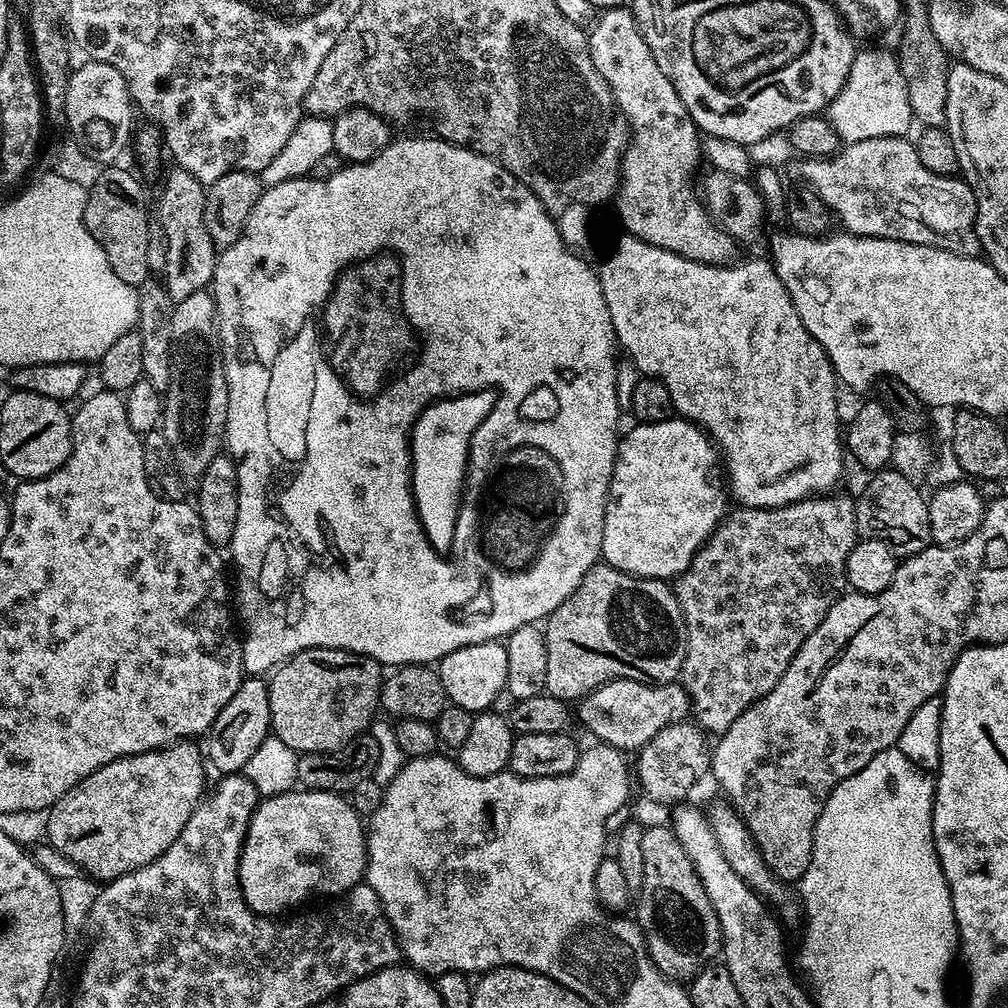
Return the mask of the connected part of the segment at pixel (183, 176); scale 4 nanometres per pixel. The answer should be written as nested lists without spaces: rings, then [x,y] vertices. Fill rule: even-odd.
[[[176,166],[173,169],[165,178],[164,189],[160,192],[158,215],[166,234],[166,270],[162,274],[162,280],[168,291],[167,299],[179,302],[190,298],[190,294],[205,291],[211,285],[218,251],[203,226],[205,185],[195,180],[185,168]]]

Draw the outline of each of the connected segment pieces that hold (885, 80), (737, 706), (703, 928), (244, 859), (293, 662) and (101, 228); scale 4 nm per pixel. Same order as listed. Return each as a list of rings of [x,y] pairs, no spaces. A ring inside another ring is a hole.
[[[882,48],[857,51],[847,82],[826,109],[828,121],[841,141],[852,143],[866,138],[904,136],[914,124],[909,103],[908,81],[899,57]]]
[[[836,495],[810,496],[807,500],[799,500],[781,508],[745,508],[740,506],[735,509],[737,512],[729,511],[721,520],[716,531],[712,533],[711,538],[696,551],[696,557],[690,562],[688,569],[682,575],[676,577],[674,581],[676,601],[679,602],[684,615],[684,625],[688,635],[684,664],[680,667],[679,679],[692,700],[691,715],[694,717],[695,723],[705,733],[724,733],[751,704],[758,702],[766,694],[770,694],[770,690],[774,690],[778,678],[782,678],[786,666],[790,666],[794,654],[798,654],[802,642],[806,642],[806,638],[810,634],[814,634],[814,630],[820,625],[822,618],[826,618],[830,606],[834,606],[834,602],[845,595],[844,571],[846,570],[846,558],[850,558],[850,550],[854,550],[858,539],[856,500],[853,497]]]
[[[654,826],[643,829],[643,879],[642,888],[635,901],[635,923],[640,925],[644,941],[648,947],[654,966],[669,980],[677,982],[691,981],[707,964],[713,963],[721,955],[720,923],[714,906],[710,906],[710,898],[706,898],[706,890],[702,890],[702,882],[686,854],[682,850],[682,842],[678,842],[671,827]]]
[[[293,790],[257,803],[238,862],[242,898],[252,913],[258,917],[276,918],[279,912],[288,912],[315,896],[343,897],[365,879],[368,866],[366,824],[344,800],[347,799],[335,792]]]
[[[308,648],[291,656],[271,673],[267,681],[271,735],[277,736],[286,746],[298,754],[336,754],[343,744],[348,744],[360,731],[373,723],[380,703],[382,666],[369,656],[359,656],[353,652],[343,652],[337,648]]]
[[[108,166],[104,172],[88,188],[88,201],[84,211],[86,230],[106,250],[106,258],[122,278],[122,282],[140,286],[144,279],[150,276],[146,262],[146,246],[148,245],[148,218],[150,209],[144,201],[144,188],[120,166]]]

